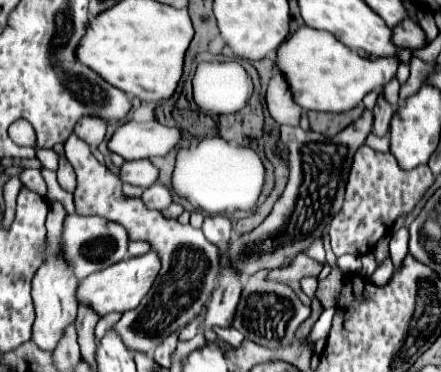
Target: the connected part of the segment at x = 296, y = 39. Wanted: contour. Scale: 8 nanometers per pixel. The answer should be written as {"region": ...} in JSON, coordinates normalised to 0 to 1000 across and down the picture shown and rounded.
{"region":[[[701,70],[673,75],[651,102],[651,113],[633,124],[628,156],[624,156],[624,183],[646,204],[655,242],[664,253],[664,274],[683,285],[687,296],[719,296],[719,301],[782,301],[814,285],[832,247],[868,237],[900,199],[900,177],[905,167],[896,167],[896,156],[850,156],[850,161],[819,156],[805,134],[769,118],[760,97]]]}

